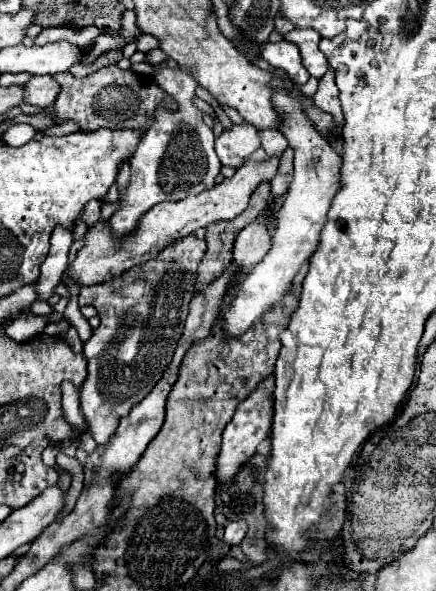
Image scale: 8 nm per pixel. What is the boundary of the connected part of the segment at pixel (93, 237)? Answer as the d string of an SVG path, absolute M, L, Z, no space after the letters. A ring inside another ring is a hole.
M268 157L264 161L244 161L234 177L224 179L220 185L214 185L208 191L202 191L198 195L186 197L182 201L176 203L160 203L154 205L142 219L138 229L126 237L126 239L112 239L110 235L110 227L104 221L98 221L96 225L92 225L88 229L88 233L84 235L84 247L76 253L76 259L66 267L66 271L62 273L62 283L70 283L76 281L80 287L84 285L96 285L102 281L110 281L112 277L122 275L124 271L128 271L134 265L144 265L146 261L154 259L158 251L162 251L166 245L172 245L174 239L180 239L188 233L194 233L196 229L208 227L220 219L234 219L238 217L240 211L246 209L248 199L252 195L252 191L262 183L262 181L272 181L276 171L280 165L280 157Z

